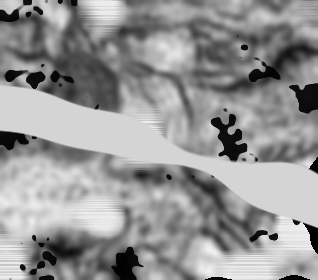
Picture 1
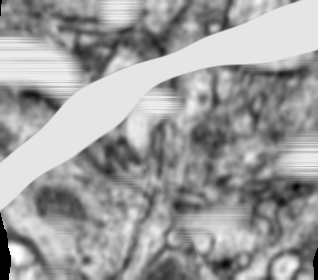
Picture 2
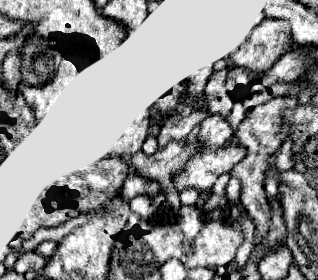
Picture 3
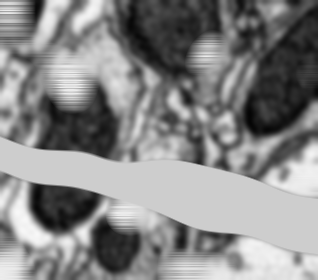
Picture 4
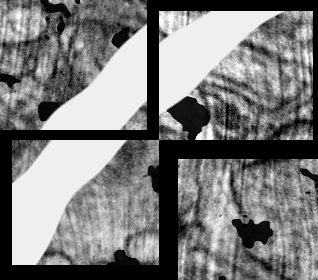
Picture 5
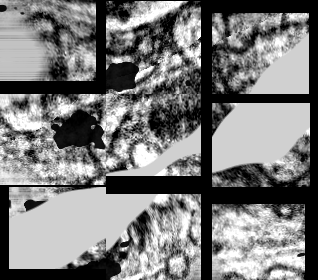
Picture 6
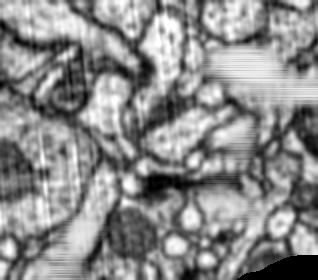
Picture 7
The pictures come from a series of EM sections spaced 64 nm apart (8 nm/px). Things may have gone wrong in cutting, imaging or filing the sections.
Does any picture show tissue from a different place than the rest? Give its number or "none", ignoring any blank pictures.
4

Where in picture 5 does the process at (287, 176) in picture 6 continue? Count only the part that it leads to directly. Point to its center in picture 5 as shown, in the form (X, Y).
(23, 95)

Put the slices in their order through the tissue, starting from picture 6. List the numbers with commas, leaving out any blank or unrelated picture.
6, 1, 5, 2, 7, 3

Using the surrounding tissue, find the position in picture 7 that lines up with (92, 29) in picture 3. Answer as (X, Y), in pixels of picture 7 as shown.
(126, 61)

